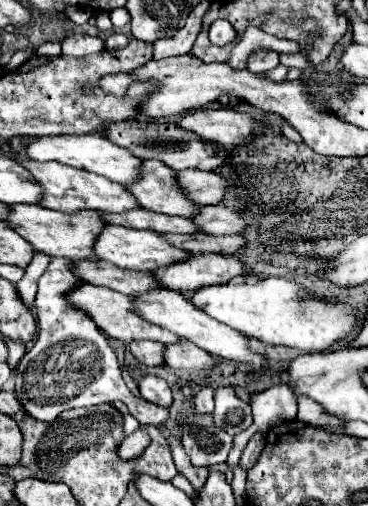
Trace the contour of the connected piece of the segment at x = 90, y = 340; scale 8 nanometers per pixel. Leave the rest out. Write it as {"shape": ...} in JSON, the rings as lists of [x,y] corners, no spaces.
{"shape":[[[52,258],[48,270],[40,276],[34,300],[38,314],[38,338],[16,370],[18,400],[32,418],[42,422],[52,422],[60,412],[70,408],[88,408],[120,400],[140,424],[164,424],[168,420],[168,410],[146,400],[138,400],[126,388],[118,358],[110,348],[106,334],[100,332],[86,312],[66,302],[66,294],[80,284],[84,284],[84,280],[72,272],[72,262],[66,258]]]}

